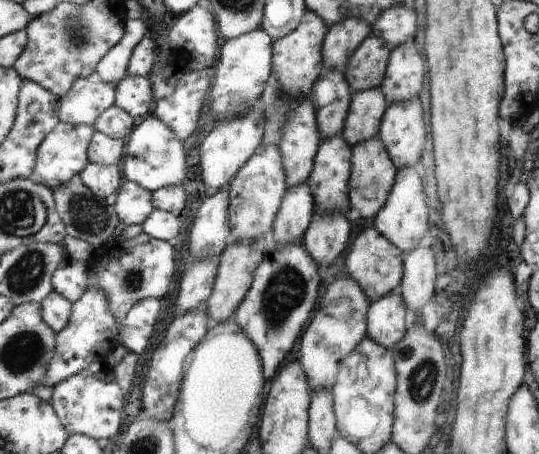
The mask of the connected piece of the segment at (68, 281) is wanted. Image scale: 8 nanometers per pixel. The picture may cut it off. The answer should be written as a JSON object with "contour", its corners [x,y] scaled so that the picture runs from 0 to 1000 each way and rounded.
{"contour":[[[130,564],[108,588],[100,606],[102,641],[111,650],[121,650],[134,667],[148,663],[163,641],[163,619],[167,619],[167,584],[154,575],[145,575]]]}

